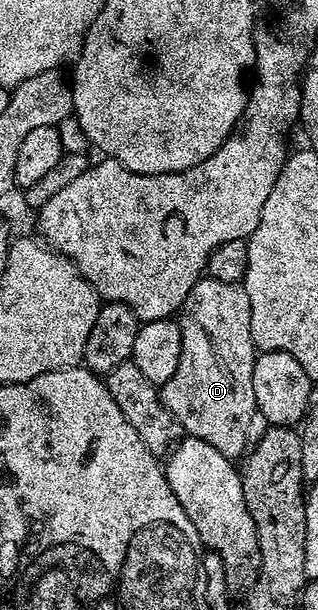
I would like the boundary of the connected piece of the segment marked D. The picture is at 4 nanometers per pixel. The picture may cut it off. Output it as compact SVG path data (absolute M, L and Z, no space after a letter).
M203 276L192 291L188 291L188 299L176 320L182 336L180 367L176 367L176 375L161 386L162 405L189 436L204 439L204 443L216 447L216 451L226 457L241 458L248 449L246 436L254 417L256 421L252 391L256 350L245 284L220 283L215 277Z

